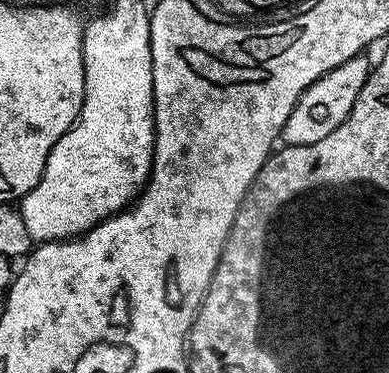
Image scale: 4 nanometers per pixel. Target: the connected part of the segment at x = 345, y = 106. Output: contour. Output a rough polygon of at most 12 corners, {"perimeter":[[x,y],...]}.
{"perimeter":[[361,55],[302,91],[284,145],[318,143],[350,115],[368,78]]}

